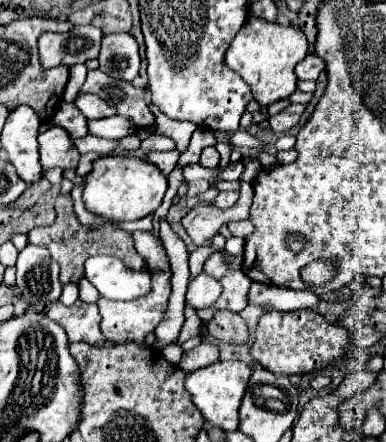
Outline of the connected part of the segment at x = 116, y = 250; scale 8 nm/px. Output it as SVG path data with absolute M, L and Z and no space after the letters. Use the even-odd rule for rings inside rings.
M59 194L57 196L57 220L51 224L51 226L45 226L45 228L33 228L29 232L29 242L31 244L41 244L41 246L47 246L49 252L53 254L53 258L59 262L61 266L61 282L67 284L79 284L81 278L85 278L85 270L83 270L83 264L87 258L91 256L99 256L99 254L109 254L109 256L117 256L121 258L121 262L133 270L147 270L147 262L145 258L135 250L135 244L133 244L133 236L131 232L125 232L121 228L117 228L111 220L103 220L103 226L99 228L93 228L93 226L85 226L77 220L75 212L73 212L73 200L71 200L71 194Z

